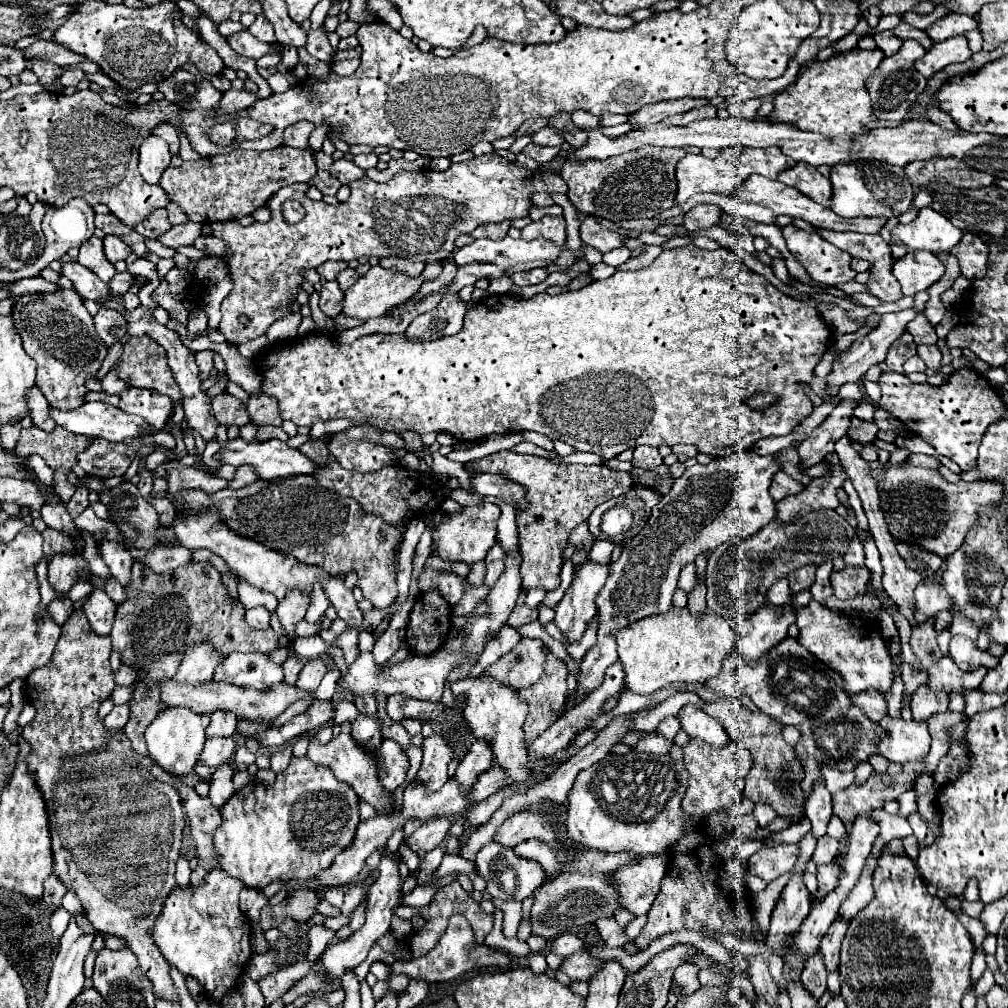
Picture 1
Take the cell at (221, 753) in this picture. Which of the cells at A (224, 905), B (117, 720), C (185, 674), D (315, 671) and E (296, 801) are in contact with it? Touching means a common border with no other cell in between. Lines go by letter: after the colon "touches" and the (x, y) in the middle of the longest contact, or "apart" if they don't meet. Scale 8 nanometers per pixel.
A: apart
B: apart
C: apart
D: apart
E: apart

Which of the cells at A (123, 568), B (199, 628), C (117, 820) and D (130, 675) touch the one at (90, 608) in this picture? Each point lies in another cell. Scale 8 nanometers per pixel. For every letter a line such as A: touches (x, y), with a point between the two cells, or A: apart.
A: apart
B: touches (113, 619)
C: touches (90, 624)
D: apart

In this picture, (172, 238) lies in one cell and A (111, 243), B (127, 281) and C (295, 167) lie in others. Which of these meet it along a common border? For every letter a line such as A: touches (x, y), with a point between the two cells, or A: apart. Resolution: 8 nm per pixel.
A: apart
B: apart
C: touches (195, 222)

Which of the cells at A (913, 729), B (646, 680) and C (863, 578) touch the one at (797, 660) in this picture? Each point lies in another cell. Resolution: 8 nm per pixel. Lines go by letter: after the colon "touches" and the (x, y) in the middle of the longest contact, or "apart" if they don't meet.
A: touches (880, 736)
B: touches (720, 668)
C: apart

